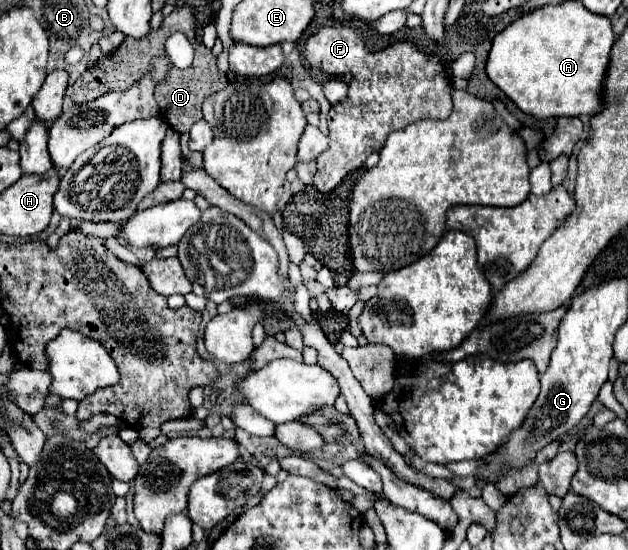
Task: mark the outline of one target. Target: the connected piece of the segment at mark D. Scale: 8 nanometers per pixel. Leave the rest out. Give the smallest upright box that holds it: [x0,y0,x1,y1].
[155,44,227,132]

